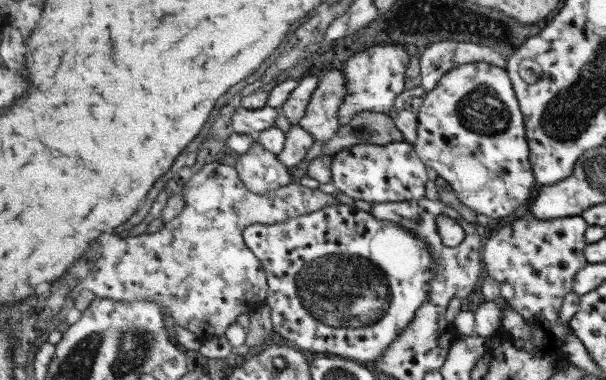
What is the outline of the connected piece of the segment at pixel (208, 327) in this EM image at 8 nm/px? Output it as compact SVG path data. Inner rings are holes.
M218 159L205 165L198 173L195 173L193 178L189 179L189 182L184 187L181 188L181 196L187 201L187 206L183 208L183 212L180 212L173 220L166 221L165 226L161 230L154 233L143 233L129 238L113 238L111 242L105 242L104 247L102 247L101 250L101 256L98 257L98 267L95 270L96 277L89 288L91 288L91 291L98 299L111 298L115 301L132 303L147 298L151 299L153 302L158 302L161 307L163 306L163 310L166 310L167 314L172 316L172 320L177 325L183 329L189 329L201 340L208 341L209 339L225 335L226 330L235 323L235 320L237 320L241 314L245 314L245 312L251 314L261 301L266 300L270 289L267 271L265 271L263 263L256 257L254 251L247 246L245 239L246 228L255 224L277 225L304 214L319 212L319 210L325 209L325 206L340 204L339 200L333 198L331 194L325 194L325 192L321 192L321 190L303 186L297 182L297 180L291 184L281 186L281 188L270 190L271 192L267 192L267 194L255 194L255 192L251 191L252 190L247 188L246 183L243 182L243 179L240 178L235 167L227 166Z

